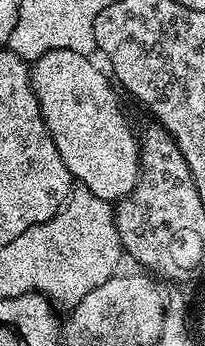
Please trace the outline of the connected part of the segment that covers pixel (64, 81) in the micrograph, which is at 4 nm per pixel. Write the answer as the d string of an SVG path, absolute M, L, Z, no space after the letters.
M50 50L48 53L42 54L42 56L36 59L31 65L32 89L38 98L38 106L42 110L42 118L46 122L46 130L50 130L50 138L54 138L54 146L58 146L58 154L62 154L62 162L66 162L66 170L72 175L73 181L79 182L83 187L88 188L90 194L98 194L98 198L109 202L119 202L123 200L125 196L130 195L134 190L134 186L140 180L140 142L137 133L135 131L132 133L132 124L128 121L128 116L124 113L123 106L120 105L121 93L114 87L113 81L109 79L107 75L104 77L90 61L92 60L89 59L87 55L75 53L74 50Z

